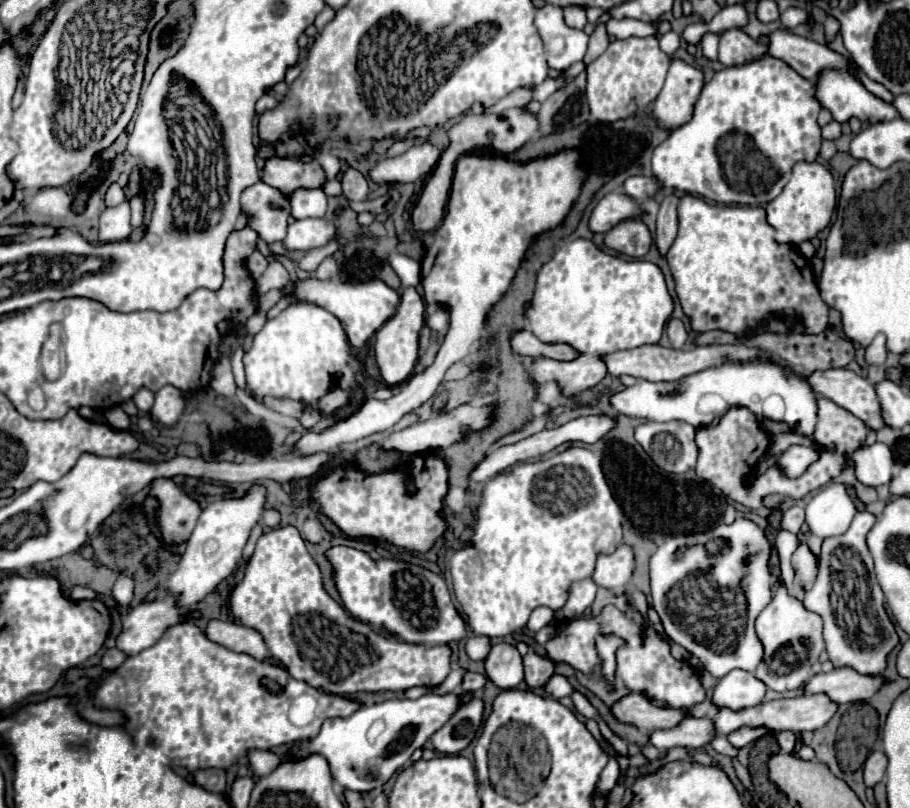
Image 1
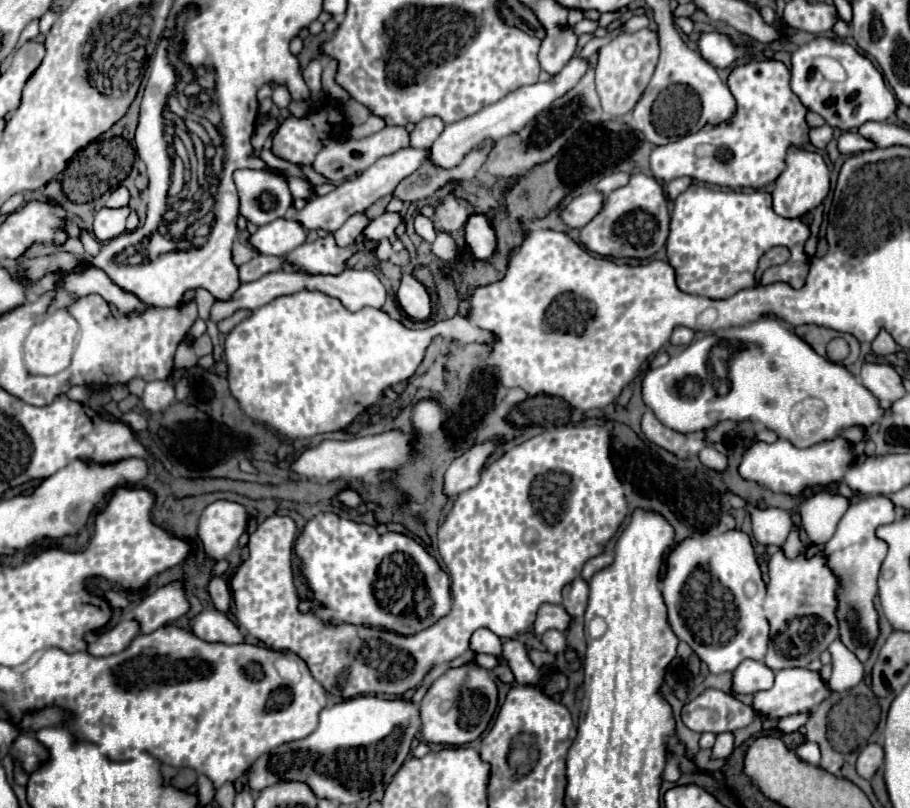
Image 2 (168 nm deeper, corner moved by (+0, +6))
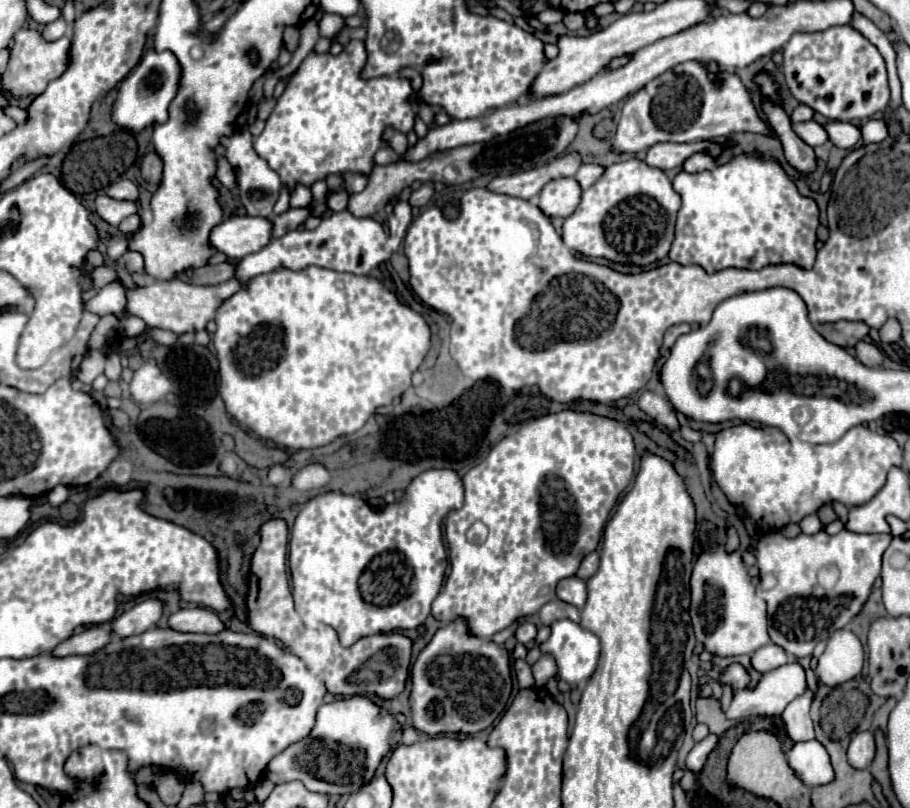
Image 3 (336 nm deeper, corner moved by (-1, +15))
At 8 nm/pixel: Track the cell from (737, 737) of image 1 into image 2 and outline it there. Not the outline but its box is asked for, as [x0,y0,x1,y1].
[712,732,734,758]

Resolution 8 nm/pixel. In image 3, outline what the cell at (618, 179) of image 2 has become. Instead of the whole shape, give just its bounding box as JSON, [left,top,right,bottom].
[575,163,603,189]

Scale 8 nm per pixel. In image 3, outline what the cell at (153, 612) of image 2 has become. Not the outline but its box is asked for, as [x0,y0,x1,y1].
[109,599,163,637]

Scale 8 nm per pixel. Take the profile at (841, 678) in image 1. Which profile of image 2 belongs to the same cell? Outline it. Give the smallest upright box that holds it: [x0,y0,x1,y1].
[752,668,832,718]

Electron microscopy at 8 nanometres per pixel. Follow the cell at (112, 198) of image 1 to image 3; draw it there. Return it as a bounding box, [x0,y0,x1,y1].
[107,179,137,201]

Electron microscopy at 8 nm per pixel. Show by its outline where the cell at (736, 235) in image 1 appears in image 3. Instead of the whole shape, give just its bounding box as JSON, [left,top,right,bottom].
[671,153,819,273]

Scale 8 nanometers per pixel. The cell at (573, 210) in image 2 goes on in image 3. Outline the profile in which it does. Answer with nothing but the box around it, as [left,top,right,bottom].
[539,177,581,217]

